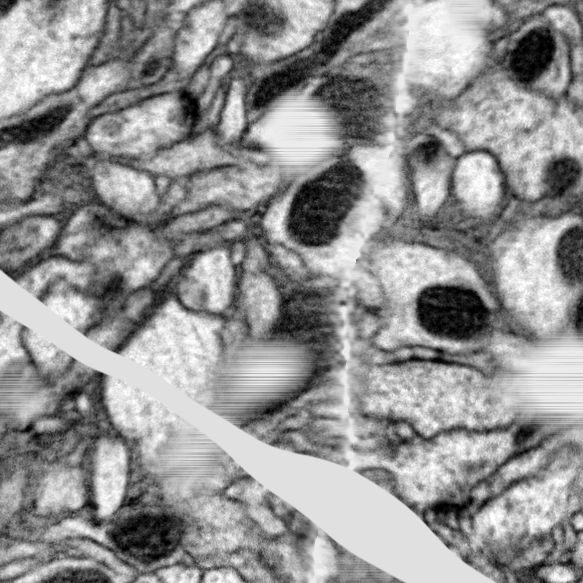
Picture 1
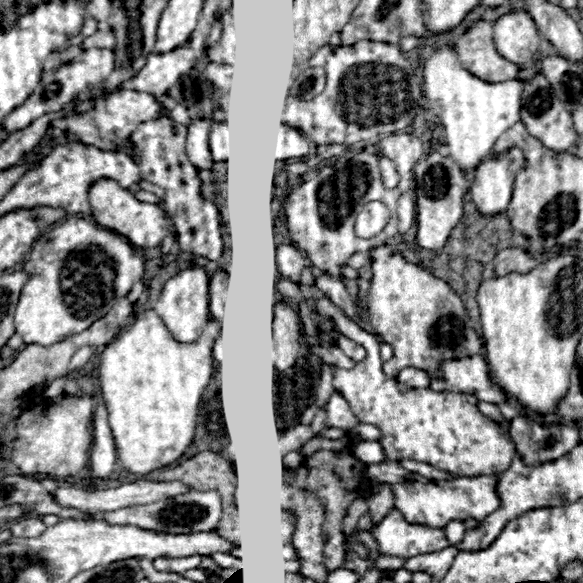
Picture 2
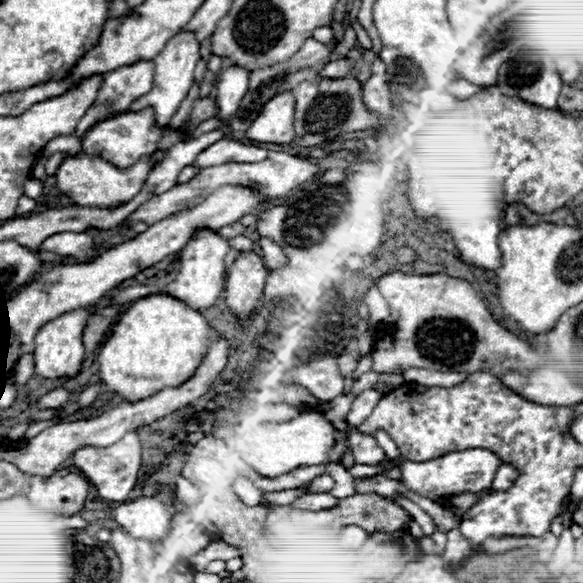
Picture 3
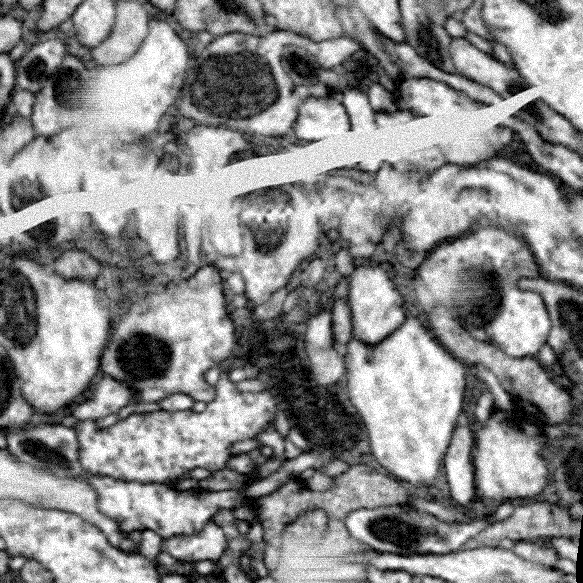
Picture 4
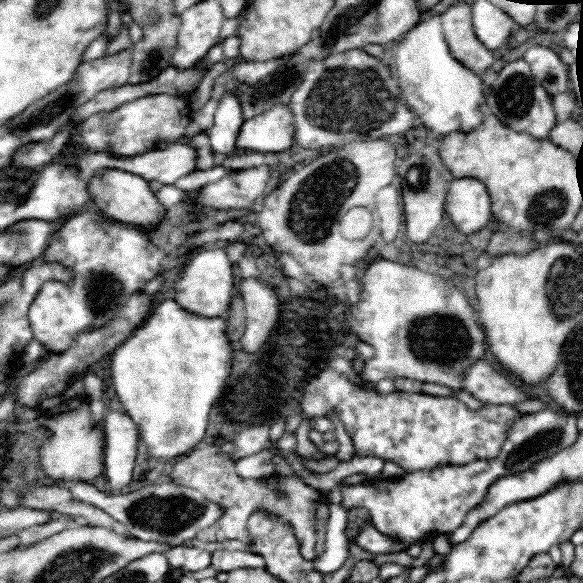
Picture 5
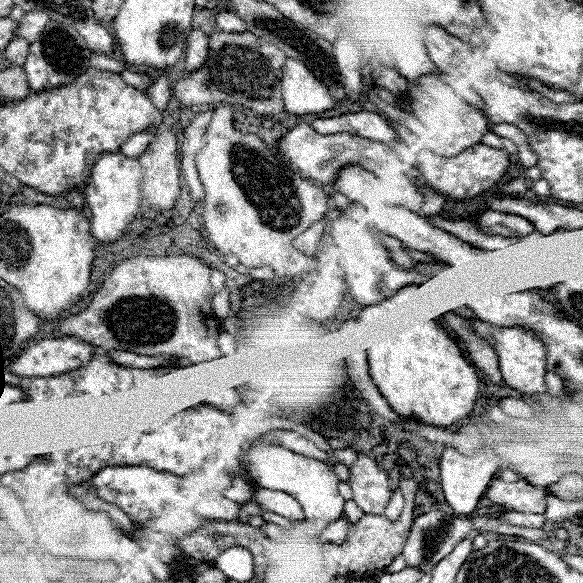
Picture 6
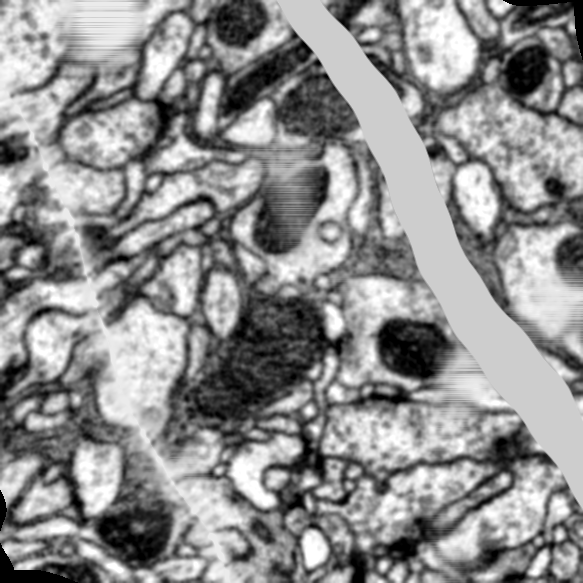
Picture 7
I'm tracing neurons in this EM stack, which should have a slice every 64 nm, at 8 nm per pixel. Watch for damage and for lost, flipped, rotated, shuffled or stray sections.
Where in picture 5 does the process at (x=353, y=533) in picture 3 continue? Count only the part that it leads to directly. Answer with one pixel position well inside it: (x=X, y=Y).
(x=337, y=545)

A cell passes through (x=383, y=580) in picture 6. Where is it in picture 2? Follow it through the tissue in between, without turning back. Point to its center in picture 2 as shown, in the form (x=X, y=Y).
(x=166, y=565)

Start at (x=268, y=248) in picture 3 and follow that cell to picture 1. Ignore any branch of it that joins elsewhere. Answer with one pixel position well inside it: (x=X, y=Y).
(x=294, y=269)

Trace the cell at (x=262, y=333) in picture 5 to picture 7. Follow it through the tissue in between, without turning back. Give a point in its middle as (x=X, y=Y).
(x=222, y=302)

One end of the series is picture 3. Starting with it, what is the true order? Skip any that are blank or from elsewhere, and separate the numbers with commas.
3, 6, 7, 1, 5, 4, 2

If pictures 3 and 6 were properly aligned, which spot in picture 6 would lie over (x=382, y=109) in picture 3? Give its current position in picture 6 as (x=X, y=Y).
(x=195, y=70)

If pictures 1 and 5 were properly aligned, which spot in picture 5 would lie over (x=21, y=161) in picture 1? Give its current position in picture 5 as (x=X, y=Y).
(x=16, y=162)

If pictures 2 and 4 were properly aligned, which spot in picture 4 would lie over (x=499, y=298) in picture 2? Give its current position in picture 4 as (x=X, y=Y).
(x=91, y=315)

